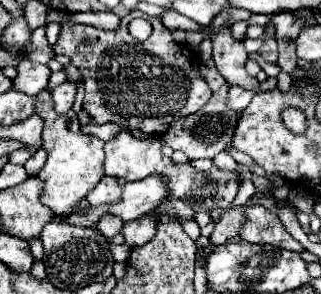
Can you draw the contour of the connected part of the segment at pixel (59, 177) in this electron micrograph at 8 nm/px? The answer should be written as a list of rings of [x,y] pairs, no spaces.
[[[43,90],[37,96],[35,112],[43,118],[43,148],[47,150],[47,162],[39,172],[39,178],[45,182],[43,202],[57,214],[65,214],[71,210],[71,206],[79,204],[79,200],[87,196],[87,192],[101,180],[105,142],[81,132],[81,122],[75,110],[69,110],[67,114],[57,114],[53,110],[49,90]]]

